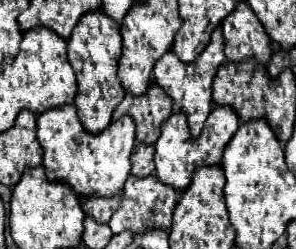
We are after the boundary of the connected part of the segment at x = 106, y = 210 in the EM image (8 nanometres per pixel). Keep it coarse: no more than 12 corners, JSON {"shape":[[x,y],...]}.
{"shape":[[123,196],[87,200],[83,212],[99,224],[109,224]]}

